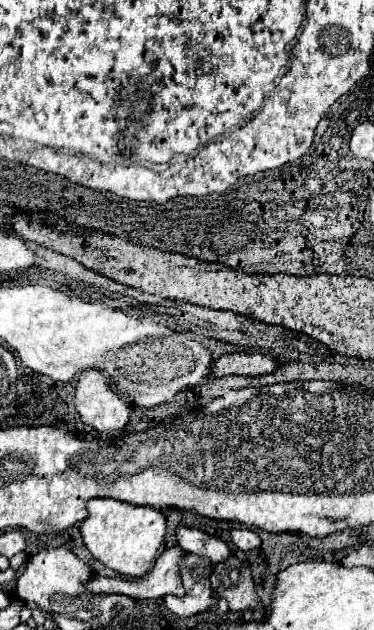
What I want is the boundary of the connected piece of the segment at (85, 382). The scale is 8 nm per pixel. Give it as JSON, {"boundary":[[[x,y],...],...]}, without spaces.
{"boundary":[[[96,369],[80,373],[74,405],[80,419],[98,433],[122,431],[130,417],[130,407],[106,385],[104,375]]]}

